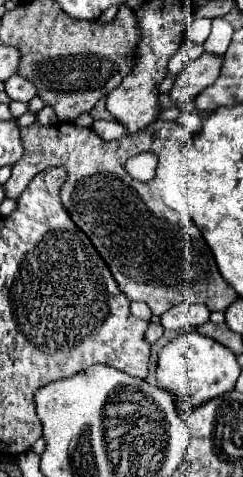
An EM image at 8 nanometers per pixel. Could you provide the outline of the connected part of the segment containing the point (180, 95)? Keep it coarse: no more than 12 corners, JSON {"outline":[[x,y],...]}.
{"outline":[[203,54],[175,80],[175,104],[195,100],[221,72],[223,58]]}

